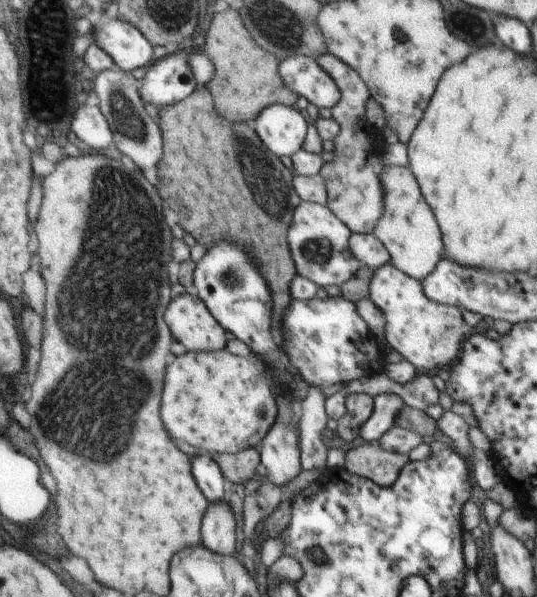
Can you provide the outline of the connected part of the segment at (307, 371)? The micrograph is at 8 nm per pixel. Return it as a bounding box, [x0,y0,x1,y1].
[280,296,388,389]

